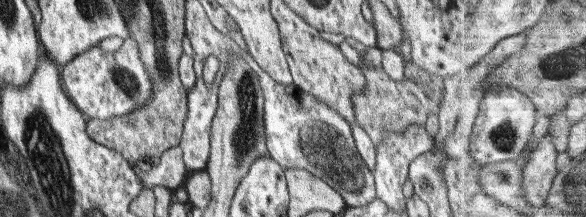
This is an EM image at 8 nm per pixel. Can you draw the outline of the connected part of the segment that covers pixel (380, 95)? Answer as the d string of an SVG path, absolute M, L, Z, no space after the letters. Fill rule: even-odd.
M360 66L362 75L366 77L366 88L360 94L352 96L355 122L370 136L372 143L378 147L384 137L390 133L404 133L411 124L424 122L420 114L418 100L406 90L406 82L396 82L388 77L386 71L376 66Z

